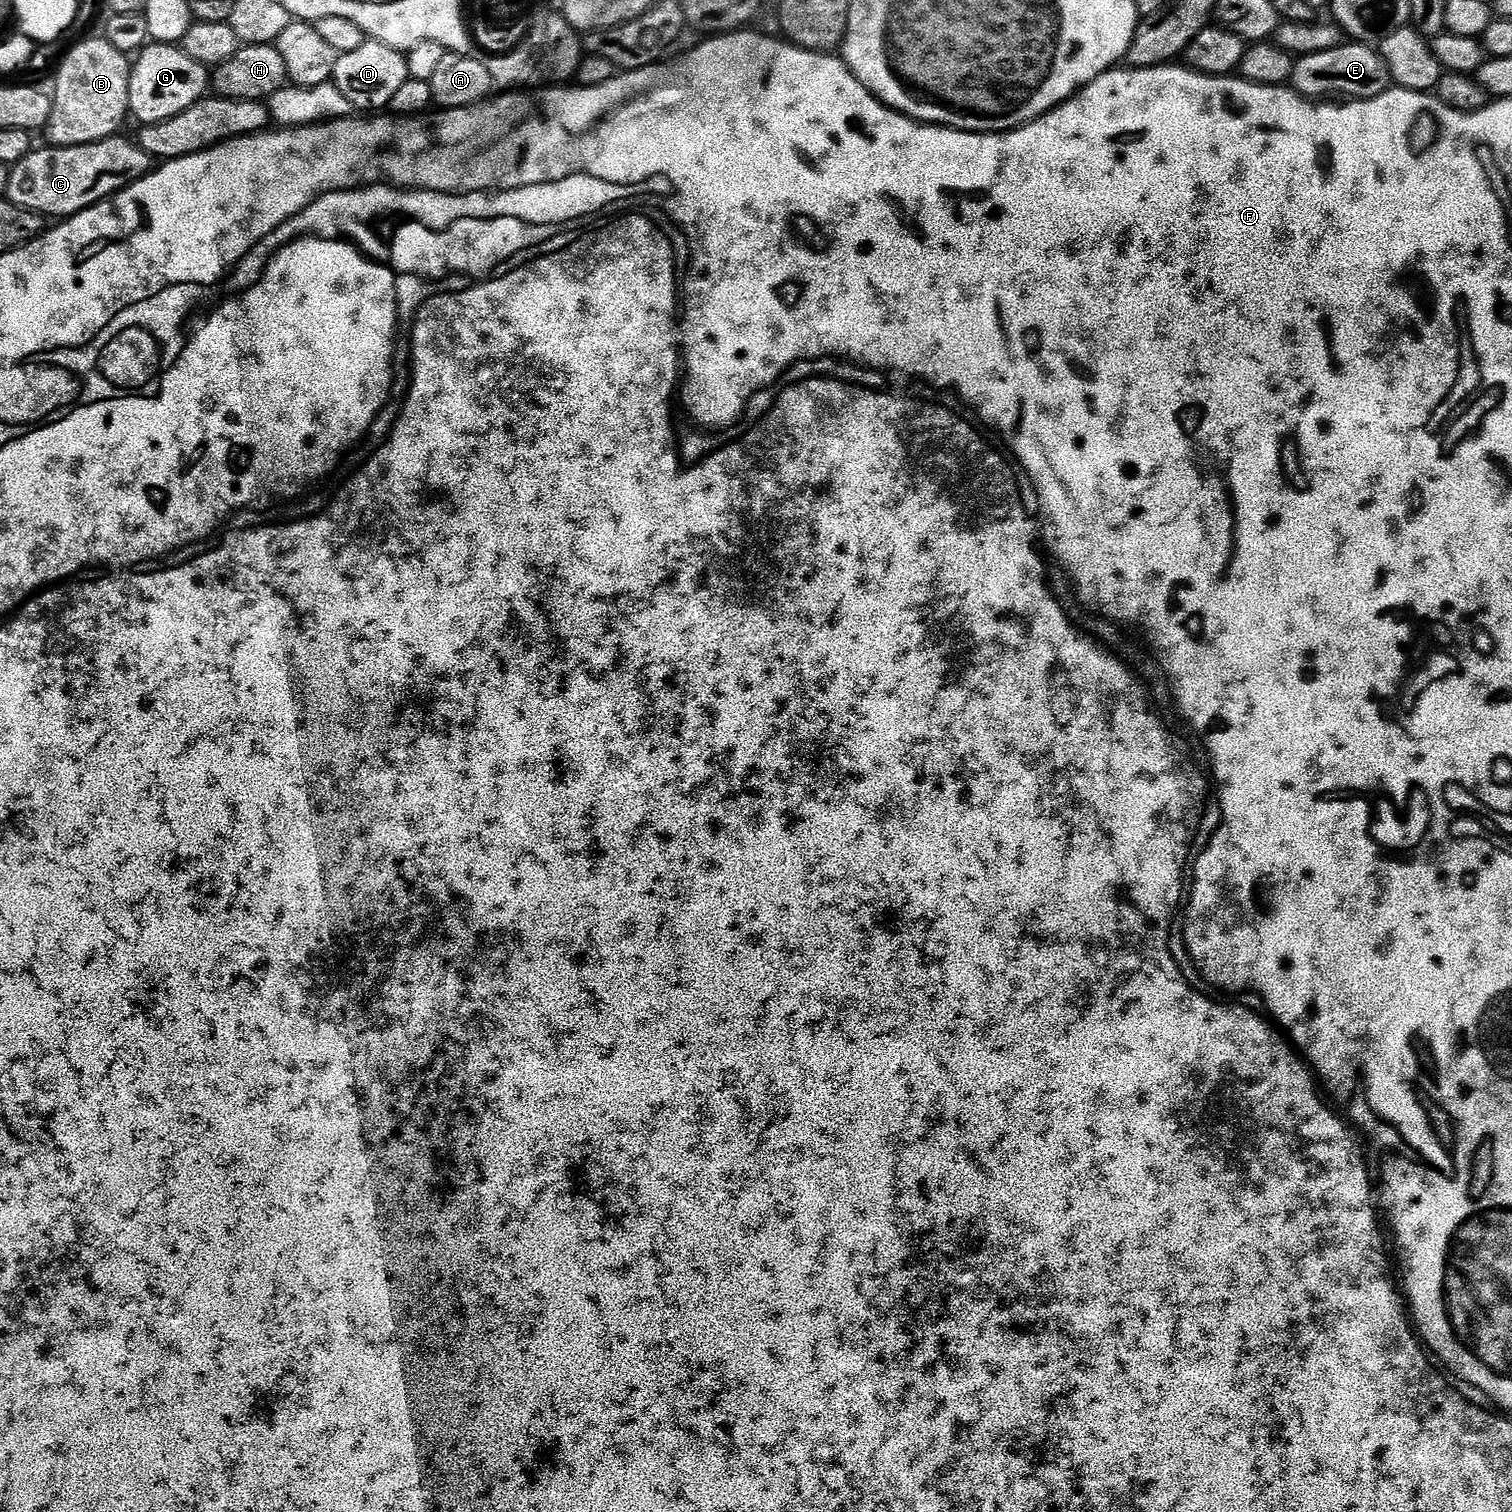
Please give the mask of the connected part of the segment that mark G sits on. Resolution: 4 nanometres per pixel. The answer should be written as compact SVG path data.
M153 43L135 57L131 69L128 106L131 115L137 116L141 125L157 124L174 118L174 114L182 114L205 99L210 88L209 69L194 62L194 58L187 56L180 46Z

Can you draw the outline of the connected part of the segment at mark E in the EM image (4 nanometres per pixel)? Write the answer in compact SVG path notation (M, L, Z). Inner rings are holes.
M1345 42L1322 54L1301 56L1293 63L1291 87L1305 98L1351 98L1372 100L1391 87L1389 68L1370 44Z

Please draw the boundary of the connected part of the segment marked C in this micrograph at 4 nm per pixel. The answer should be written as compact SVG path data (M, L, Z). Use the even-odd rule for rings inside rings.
M122 134L108 136L105 140L99 140L93 144L79 144L78 146L43 146L37 150L30 150L11 165L8 173L8 190L6 200L9 204L17 204L19 208L29 208L31 212L39 212L45 218L67 218L77 216L82 210L92 208L101 200L106 200L116 192L128 188L135 180L140 180L153 171L154 160L140 148L139 143L126 140Z

